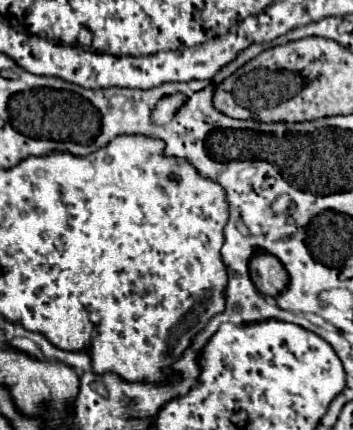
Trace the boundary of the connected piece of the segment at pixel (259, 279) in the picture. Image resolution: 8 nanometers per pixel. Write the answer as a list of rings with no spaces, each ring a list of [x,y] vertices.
[[[256,250],[248,262],[248,270],[256,288],[268,296],[278,296],[288,286],[288,274],[282,262],[272,254],[264,254],[264,250]]]

